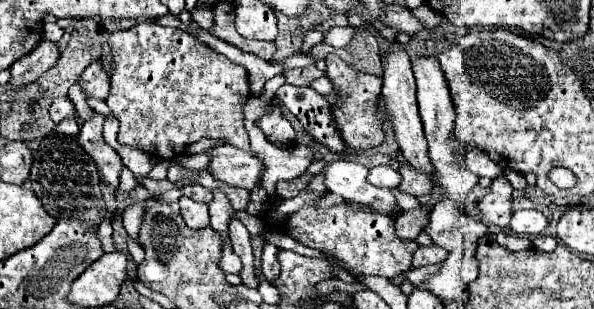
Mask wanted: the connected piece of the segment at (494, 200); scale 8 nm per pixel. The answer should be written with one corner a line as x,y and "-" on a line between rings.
504,174
496,176
492,180
492,192
482,196
476,204
476,210
484,224
494,224
498,228
506,228
512,216
512,186
508,184
508,178

